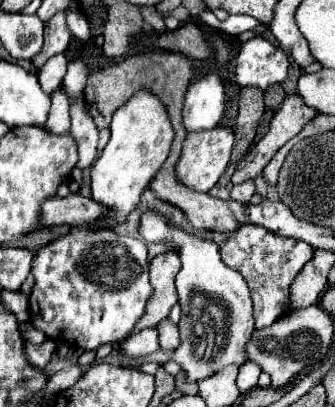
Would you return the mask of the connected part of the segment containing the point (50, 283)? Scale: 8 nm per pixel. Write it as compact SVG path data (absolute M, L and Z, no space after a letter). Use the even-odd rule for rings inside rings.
M75 227L67 235L47 243L33 259L33 277L35 285L29 295L29 321L49 339L65 341L79 349L97 349L105 343L127 339L133 333L135 323L143 317L147 301L153 295L145 243L141 239L117 235L111 229L87 231Z

